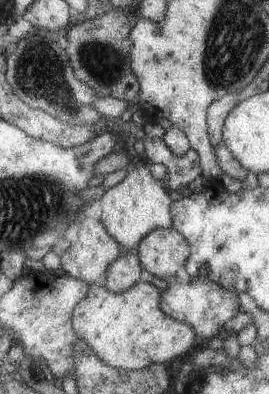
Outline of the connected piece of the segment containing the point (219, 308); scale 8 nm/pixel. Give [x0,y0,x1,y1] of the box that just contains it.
[161,277,239,342]

